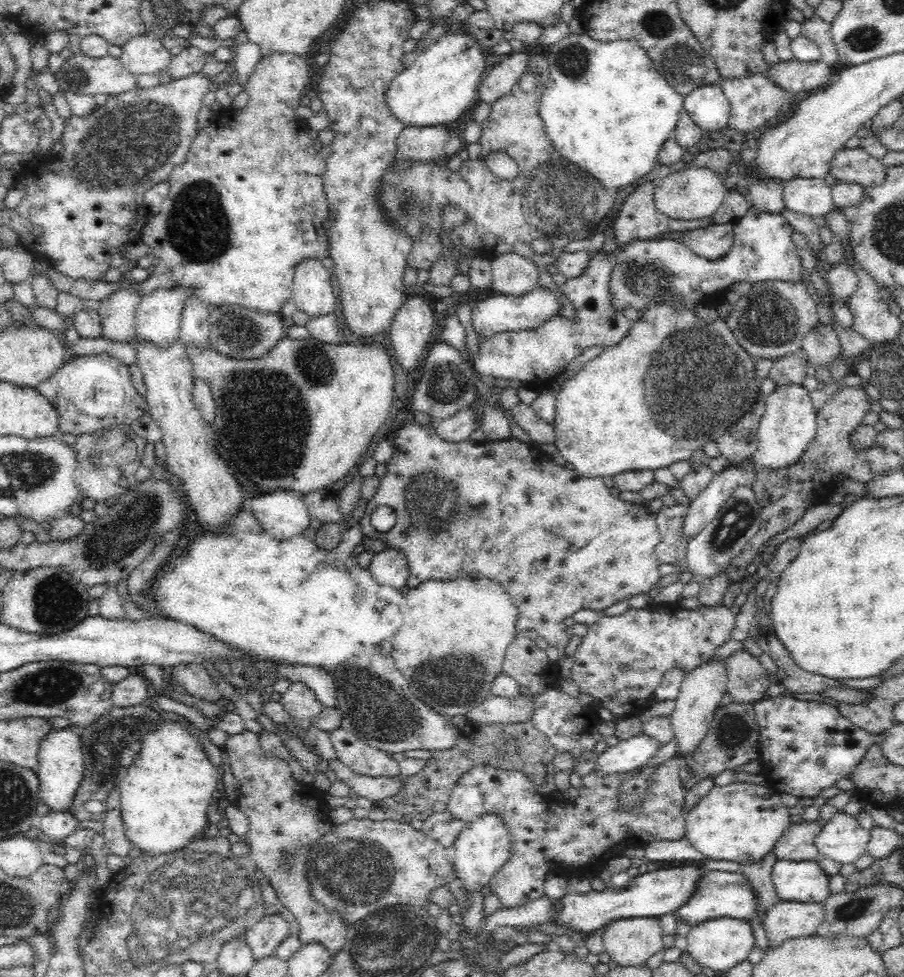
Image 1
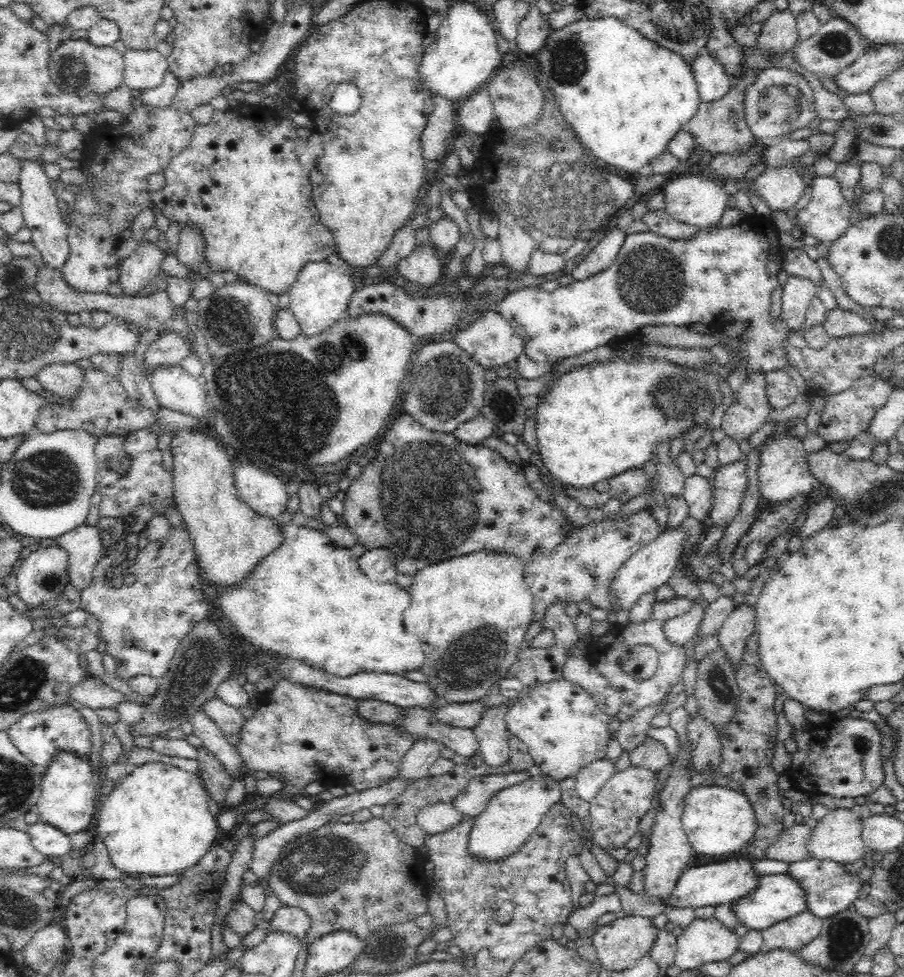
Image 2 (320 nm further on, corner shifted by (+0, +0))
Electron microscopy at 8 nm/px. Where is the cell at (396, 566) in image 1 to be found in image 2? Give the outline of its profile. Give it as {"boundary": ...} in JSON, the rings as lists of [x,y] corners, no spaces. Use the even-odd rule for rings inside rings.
{"boundary":[[[385,548],[367,550],[357,558],[357,563],[360,570],[375,582],[392,582],[398,573]]]}

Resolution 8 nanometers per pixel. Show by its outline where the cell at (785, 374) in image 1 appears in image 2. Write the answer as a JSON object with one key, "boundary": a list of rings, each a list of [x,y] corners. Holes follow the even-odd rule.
{"boundary":[[[776,370],[764,373],[766,379],[767,401],[772,409],[786,408],[800,394],[794,382],[784,371]]]}

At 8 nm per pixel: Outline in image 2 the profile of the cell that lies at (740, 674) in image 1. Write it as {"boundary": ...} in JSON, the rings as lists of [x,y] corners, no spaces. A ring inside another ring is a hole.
{"boundary":[[[744,603],[736,606],[719,628],[719,644],[735,668],[744,654],[746,638],[754,634],[755,624],[755,610]]]}

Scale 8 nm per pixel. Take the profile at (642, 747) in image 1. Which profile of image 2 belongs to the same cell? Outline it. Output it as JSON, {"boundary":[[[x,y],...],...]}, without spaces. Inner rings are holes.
{"boundary":[[[596,760],[585,766],[575,777],[575,789],[578,798],[590,802],[600,789],[615,774],[615,763],[610,760]]]}

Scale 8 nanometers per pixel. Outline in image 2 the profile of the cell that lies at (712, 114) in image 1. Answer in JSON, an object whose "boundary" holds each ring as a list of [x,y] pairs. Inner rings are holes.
{"boundary":[[[705,48],[695,56],[691,69],[701,101],[718,100],[730,89],[732,78],[726,74],[722,64],[712,59]]]}

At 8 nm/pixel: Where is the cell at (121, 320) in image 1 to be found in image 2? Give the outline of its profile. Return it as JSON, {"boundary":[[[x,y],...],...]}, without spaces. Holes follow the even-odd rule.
{"boundary":[[[142,240],[131,256],[120,263],[118,283],[124,294],[133,296],[156,279],[166,256],[156,244]]]}

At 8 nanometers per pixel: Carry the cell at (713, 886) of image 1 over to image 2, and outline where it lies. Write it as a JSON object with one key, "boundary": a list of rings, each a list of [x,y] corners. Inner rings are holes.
{"boundary":[[[759,875],[756,890],[740,900],[732,903],[733,910],[737,916],[738,922],[742,922],[748,928],[764,930],[778,924],[782,920],[798,916],[800,912],[807,910],[806,895],[802,885],[790,875]]]}

